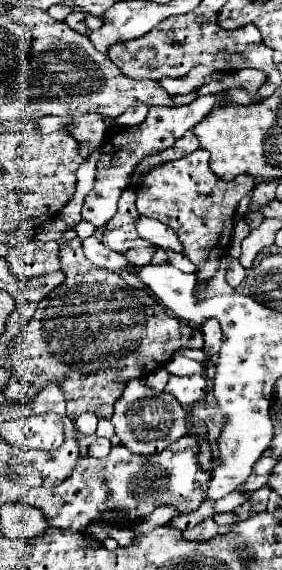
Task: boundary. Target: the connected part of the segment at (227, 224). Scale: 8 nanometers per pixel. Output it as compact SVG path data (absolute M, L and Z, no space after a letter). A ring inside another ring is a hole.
M197 149L179 161L169 161L151 169L143 183L137 187L137 211L139 215L157 219L175 229L183 245L187 259L197 265L197 287L205 287L223 259L235 225L235 209L243 195L255 187L253 177L237 177L233 181L219 181L209 169L209 153ZM153 177L153 179L151 179Z

